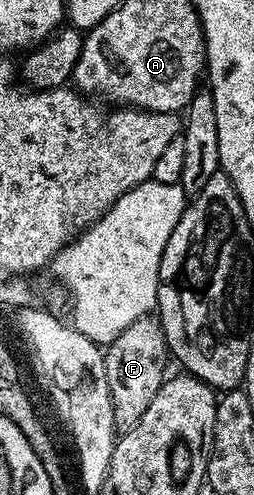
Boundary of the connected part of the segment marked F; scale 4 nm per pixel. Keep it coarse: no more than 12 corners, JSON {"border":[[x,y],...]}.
{"border":[[157,316],[104,349],[114,427],[127,433],[167,376]]}

